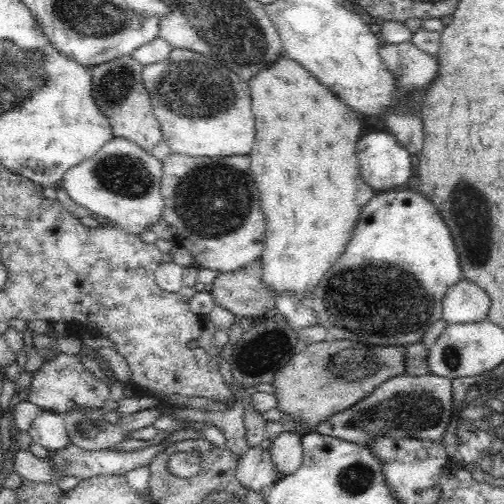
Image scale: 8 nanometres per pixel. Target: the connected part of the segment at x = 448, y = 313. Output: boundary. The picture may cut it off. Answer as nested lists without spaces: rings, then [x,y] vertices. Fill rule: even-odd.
[[[462,280],[448,290],[443,299],[443,320],[463,324],[487,320],[490,309],[488,293],[473,282]]]

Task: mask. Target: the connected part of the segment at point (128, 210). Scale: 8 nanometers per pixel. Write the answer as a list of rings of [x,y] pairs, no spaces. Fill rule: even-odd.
[[[114,137],[95,152],[94,156],[69,168],[62,176],[61,186],[70,200],[78,206],[88,209],[97,218],[102,218],[111,225],[119,226],[126,234],[139,237],[142,232],[150,230],[161,219],[165,206],[161,195],[162,170],[163,161],[158,160],[151,152],[144,151],[140,145],[128,139]]]

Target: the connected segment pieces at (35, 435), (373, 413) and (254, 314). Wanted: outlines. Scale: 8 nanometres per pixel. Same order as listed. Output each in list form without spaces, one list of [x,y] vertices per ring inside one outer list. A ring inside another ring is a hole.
[[[40,409],[33,421],[27,434],[34,444],[40,444],[49,450],[62,450],[71,444],[65,430],[63,415]]]
[[[432,373],[422,376],[400,375],[376,386],[370,396],[350,408],[316,424],[310,433],[332,436],[348,442],[364,443],[376,438],[440,441],[452,417],[452,381]]]
[[[260,258],[238,271],[219,273],[212,283],[211,294],[217,306],[232,312],[238,319],[249,318],[255,321],[264,316],[266,311],[275,308],[276,294],[261,284]]]

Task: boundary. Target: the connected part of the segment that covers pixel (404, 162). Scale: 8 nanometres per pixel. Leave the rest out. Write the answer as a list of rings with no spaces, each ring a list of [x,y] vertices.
[[[370,132],[363,134],[357,142],[356,156],[363,181],[376,192],[404,188],[412,176],[412,155],[390,132]]]

